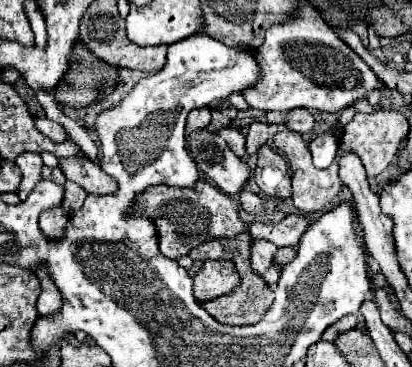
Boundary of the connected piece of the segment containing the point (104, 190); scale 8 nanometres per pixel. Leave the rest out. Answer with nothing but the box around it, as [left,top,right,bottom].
[59,154,115,194]

